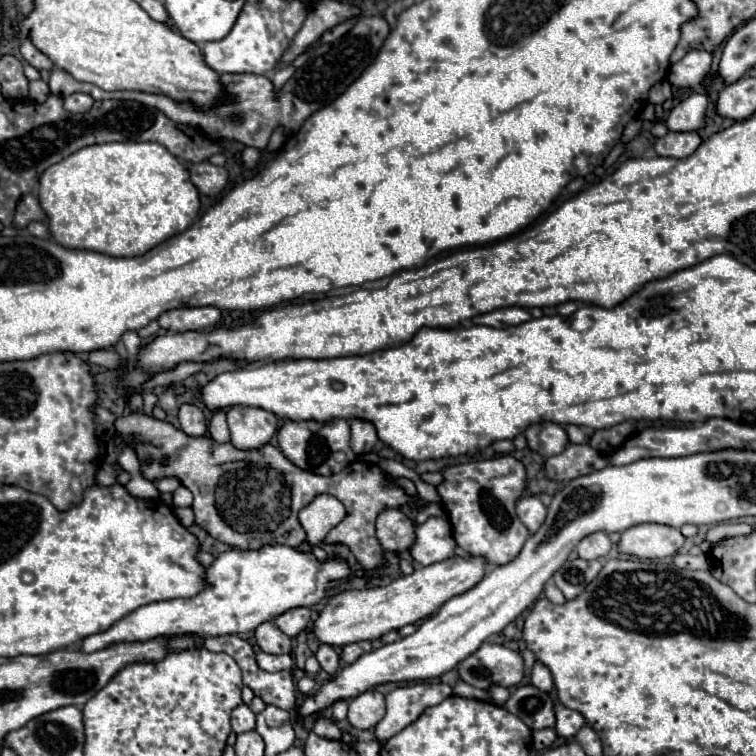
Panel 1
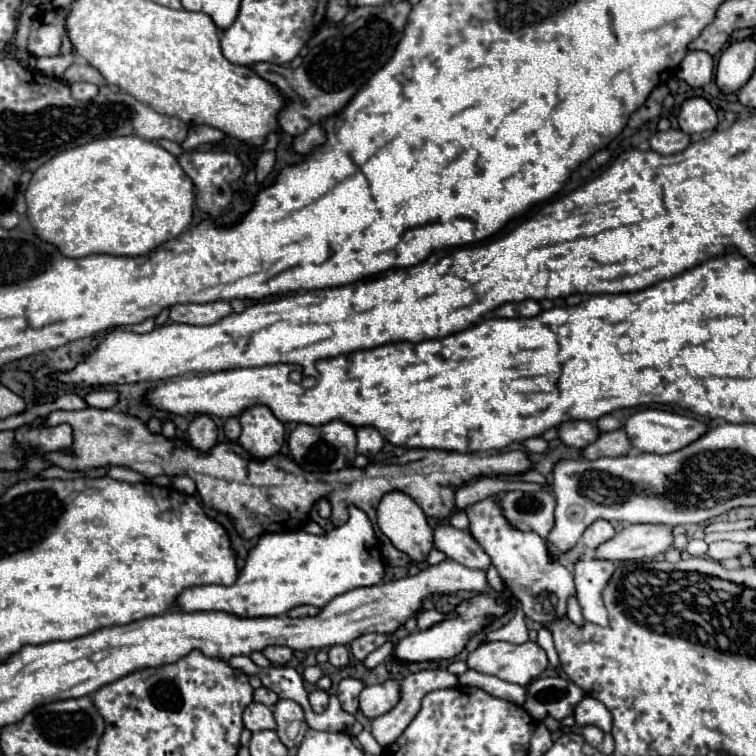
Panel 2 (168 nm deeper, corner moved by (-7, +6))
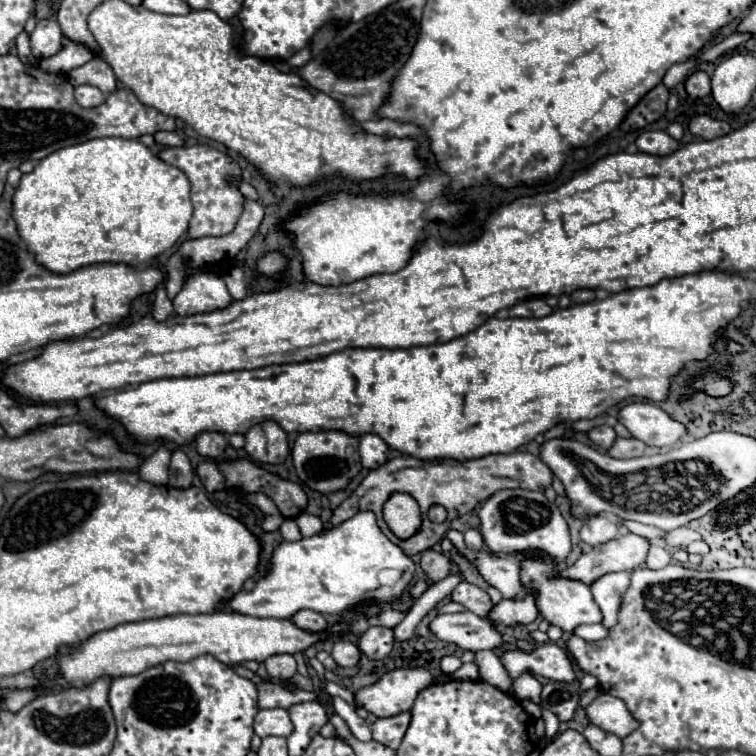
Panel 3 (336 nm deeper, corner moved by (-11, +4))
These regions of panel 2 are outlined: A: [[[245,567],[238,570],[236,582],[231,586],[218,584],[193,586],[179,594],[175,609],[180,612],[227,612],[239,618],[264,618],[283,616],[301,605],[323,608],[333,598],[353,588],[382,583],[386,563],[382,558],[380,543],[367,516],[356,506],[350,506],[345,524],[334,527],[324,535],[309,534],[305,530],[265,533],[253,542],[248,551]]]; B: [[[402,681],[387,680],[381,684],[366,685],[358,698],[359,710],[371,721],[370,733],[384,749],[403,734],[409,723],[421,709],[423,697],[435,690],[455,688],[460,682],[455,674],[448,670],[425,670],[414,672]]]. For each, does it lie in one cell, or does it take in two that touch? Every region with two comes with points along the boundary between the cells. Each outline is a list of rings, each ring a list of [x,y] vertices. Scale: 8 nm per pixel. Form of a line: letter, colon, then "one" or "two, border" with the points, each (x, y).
A: one
B: two, border (400, 681), (399, 696), (396, 703), (391, 709), (372, 719)

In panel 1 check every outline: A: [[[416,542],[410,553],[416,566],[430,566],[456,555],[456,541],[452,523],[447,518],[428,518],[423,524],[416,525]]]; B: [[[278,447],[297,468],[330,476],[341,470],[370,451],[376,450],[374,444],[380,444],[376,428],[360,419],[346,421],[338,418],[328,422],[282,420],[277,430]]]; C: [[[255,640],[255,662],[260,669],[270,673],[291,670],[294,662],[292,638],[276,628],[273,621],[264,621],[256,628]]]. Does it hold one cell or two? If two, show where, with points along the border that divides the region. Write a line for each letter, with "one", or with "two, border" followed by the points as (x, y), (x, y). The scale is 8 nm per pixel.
A: one
B: two, border (349, 421), (349, 445), (358, 457)
C: two, border (256, 646), (267, 653), (280, 654), (289, 652), (291, 654)

